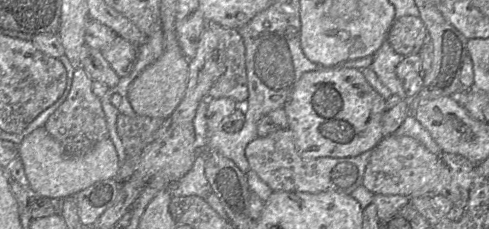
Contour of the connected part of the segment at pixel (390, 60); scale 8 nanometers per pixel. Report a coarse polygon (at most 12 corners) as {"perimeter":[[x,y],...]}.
{"perimeter":[[386,40],[370,66],[392,95],[404,97],[396,68],[405,56]]}

